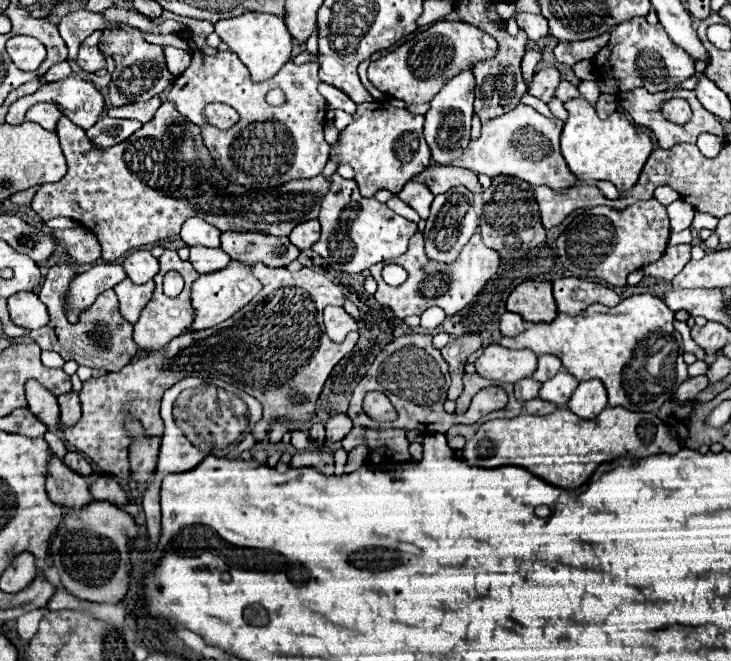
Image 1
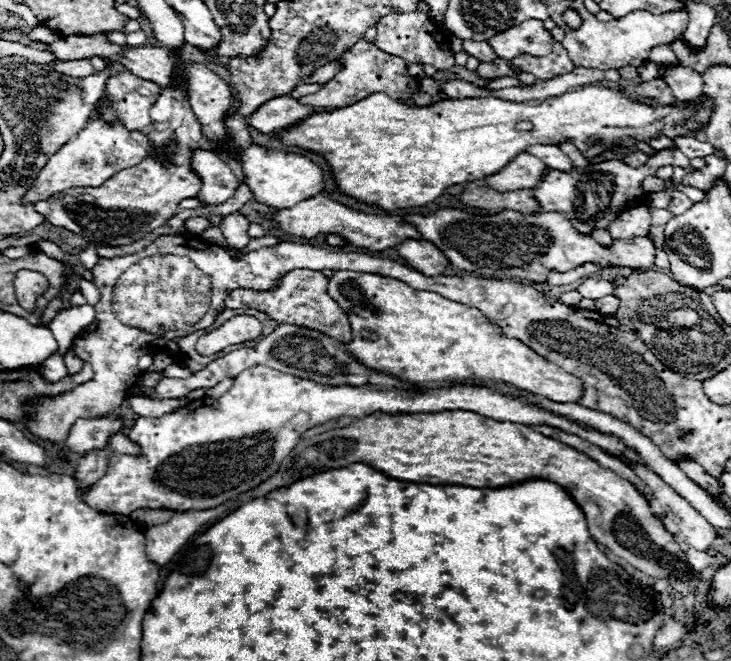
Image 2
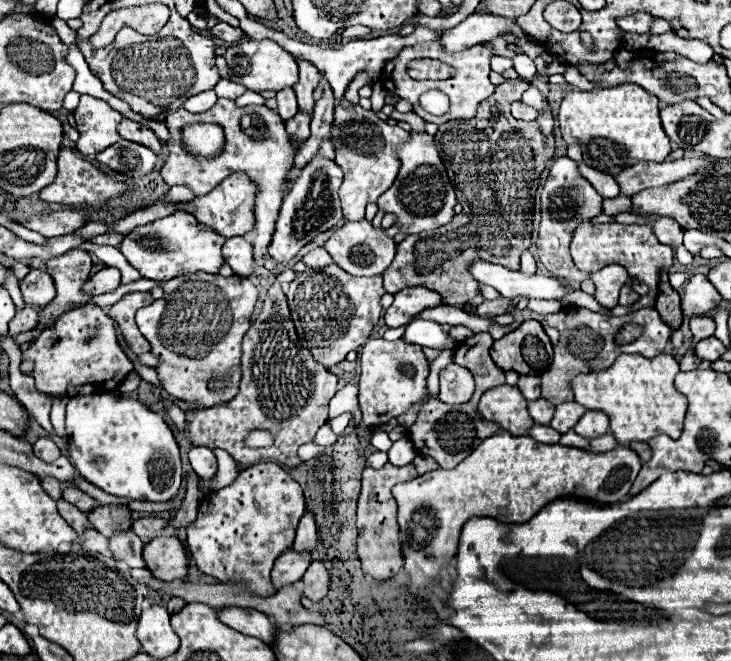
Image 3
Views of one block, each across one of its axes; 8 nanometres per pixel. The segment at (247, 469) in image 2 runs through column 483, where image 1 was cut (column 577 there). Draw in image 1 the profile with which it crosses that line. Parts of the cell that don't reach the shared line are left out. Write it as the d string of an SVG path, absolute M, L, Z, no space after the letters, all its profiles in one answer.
M600 380L580 382L572 394L572 402L568 400L566 406L568 408L572 406L570 410L576 412L576 416L584 416L586 420L590 420L592 416L598 416L608 406L604 384Z

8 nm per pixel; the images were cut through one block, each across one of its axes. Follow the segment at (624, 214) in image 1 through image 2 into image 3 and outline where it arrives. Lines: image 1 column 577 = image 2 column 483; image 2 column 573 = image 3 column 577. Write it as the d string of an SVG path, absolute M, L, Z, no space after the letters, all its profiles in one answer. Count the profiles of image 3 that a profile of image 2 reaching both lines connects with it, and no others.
M590 220L580 222L580 226L574 230L570 254L574 258L574 264L582 272L598 272L608 264L620 264L628 270L630 276L640 278L648 284L648 293L641 299L628 306L618 305L608 309L609 316L623 316L640 308L652 308L656 304L658 296L658 284L660 284L660 272L670 270L674 260L674 250L670 246L664 246L656 240L650 226L640 224L590 224Z

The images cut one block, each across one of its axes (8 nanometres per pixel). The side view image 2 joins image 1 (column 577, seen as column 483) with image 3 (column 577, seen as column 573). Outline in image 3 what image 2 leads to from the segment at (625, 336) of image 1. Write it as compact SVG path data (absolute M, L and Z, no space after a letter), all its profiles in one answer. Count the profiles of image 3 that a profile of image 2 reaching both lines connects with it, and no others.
M660 352L654 358L644 358L640 354L620 354L606 370L574 376L572 392L574 400L584 408L602 410L610 416L612 434L618 442L646 442L658 434L678 438L688 406L686 396L674 388L674 376L678 370L678 362L666 352Z

